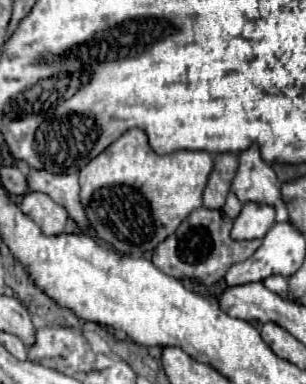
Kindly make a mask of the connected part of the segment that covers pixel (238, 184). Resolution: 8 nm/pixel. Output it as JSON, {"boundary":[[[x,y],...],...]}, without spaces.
{"boundary":[[[251,145],[239,155],[239,169],[231,189],[241,203],[253,201],[253,203],[271,205],[277,211],[279,223],[289,221],[289,213],[277,185],[277,175],[271,169],[271,165],[267,165],[261,159],[257,145]]]}

